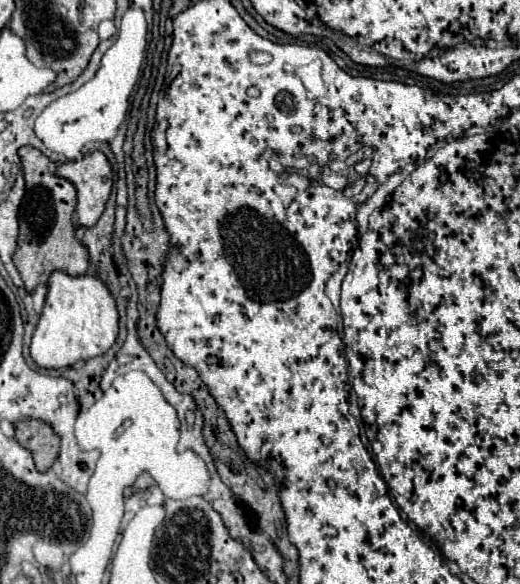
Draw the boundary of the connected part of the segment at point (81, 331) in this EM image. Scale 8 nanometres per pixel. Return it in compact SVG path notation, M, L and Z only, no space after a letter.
M54 271L48 281L48 295L40 321L32 335L32 359L46 369L62 369L78 359L104 355L118 337L118 309L110 287L96 275L68 275Z

